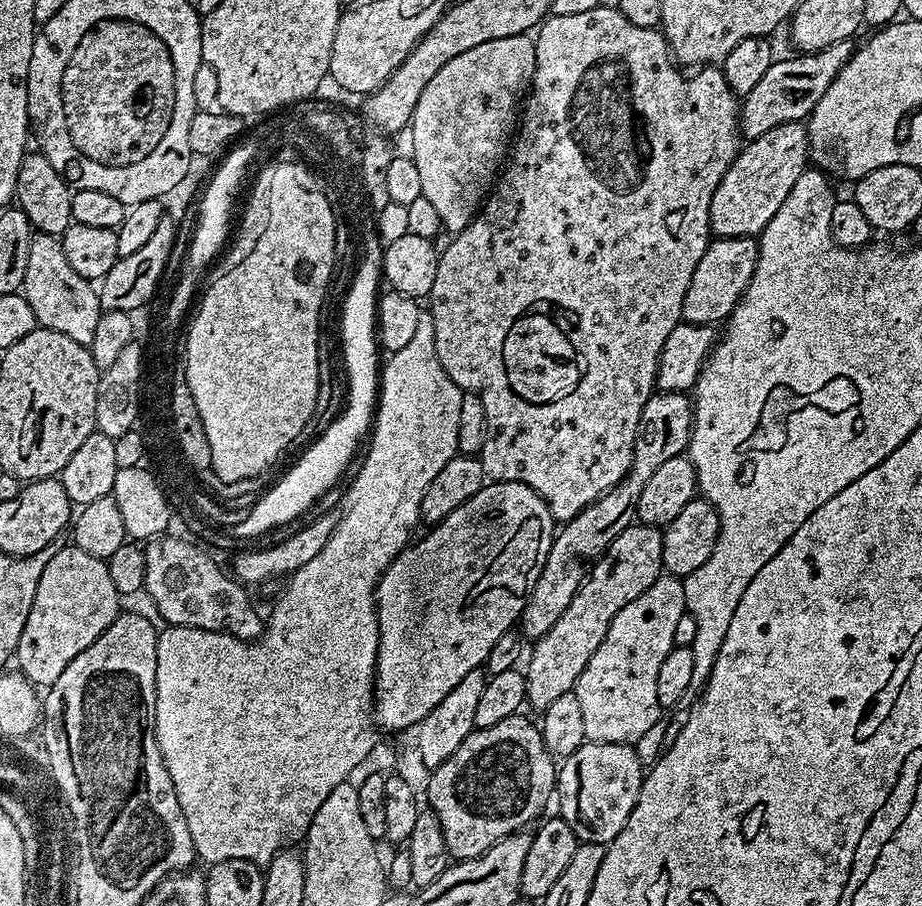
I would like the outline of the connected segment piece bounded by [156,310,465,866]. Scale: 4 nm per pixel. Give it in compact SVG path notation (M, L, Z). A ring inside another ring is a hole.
M421 311L418 326L410 342L402 350L387 357L388 365L383 365L382 379L378 384L378 407L374 412L374 427L371 429L372 445L364 456L360 473L348 488L348 509L336 521L336 529L330 534L326 546L318 550L318 555L310 558L306 566L287 577L288 589L280 596L272 617L267 617L263 636L259 640L247 641L234 638L230 634L211 632L201 628L177 628L161 631L158 642L158 670L156 671L156 741L162 758L170 770L182 814L190 826L194 837L194 850L197 857L204 856L205 865L226 862L230 858L242 858L266 866L276 857L281 848L299 841L307 833L312 816L322 802L326 802L334 786L345 783L354 766L362 762L366 754L378 743L377 725L374 723L374 685L376 683L376 654L378 652L378 622L376 621L376 587L390 562L413 539L412 527L421 523L420 503L434 478L455 456L458 446L458 410L462 410L465 393L446 374L442 362L438 362L438 350L434 346L434 322L431 311Z

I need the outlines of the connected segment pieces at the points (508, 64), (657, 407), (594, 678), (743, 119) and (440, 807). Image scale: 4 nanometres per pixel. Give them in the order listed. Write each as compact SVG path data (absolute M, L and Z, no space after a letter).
M531 35L494 38L490 42L482 42L482 46L474 46L474 50L466 50L466 54L458 54L458 58L450 58L450 62L446 62L446 66L430 78L426 90L422 90L422 98L418 98L410 125L410 155L422 178L422 196L438 209L438 218L445 233L461 232L480 211L480 205L509 155L510 133L518 120L518 101L529 91L535 69L536 41Z
M653 391L646 406L642 406L640 433L636 435L632 465L627 476L621 478L609 492L603 492L590 506L583 508L573 520L567 521L561 527L564 528L561 532L559 529L553 535L550 554L546 558L542 574L538 582L534 582L534 590L529 594L518 621L519 631L529 641L535 642L546 635L550 626L554 626L554 622L566 614L566 606L574 602L574 594L578 594L584 585L586 569L603 556L614 538L622 534L622 530L634 523L638 494L642 494L642 486L650 482L650 474L654 474L662 462L687 453L692 437L692 401L693 397L683 392Z
M667 574L660 575L646 591L635 596L629 604L622 606L622 610L618 610L618 614L614 614L614 618L606 630L606 638L602 638L602 646L598 646L598 650L594 650L594 658L590 658L590 662L586 662L586 670L582 670L582 674L578 678L574 689L578 702L582 706L582 719L584 719L586 725L586 734L589 741L598 744L623 744L625 746L632 746L635 745L638 738L642 738L642 734L646 734L646 730L650 730L650 726L661 723L662 716L660 715L662 715L662 709L658 702L658 670L662 667L662 662L666 659L666 654L670 654L670 650L674 646L674 629L678 627L678 618L682 618L685 614L683 579Z
M852 40L834 42L834 46L823 48L817 52L792 54L789 60L777 59L766 70L765 76L754 85L754 90L742 98L740 106L740 130L748 140L766 134L766 130L774 130L774 126L782 126L786 122L807 121L814 106L822 99L822 94L830 90L830 82L838 78L838 70L846 63L854 51Z
M524 714L502 718L498 726L472 731L442 766L431 769L429 778L429 809L442 826L449 857L456 862L477 860L490 846L513 832L527 829L528 823L547 806L548 799L553 799L557 775L557 761L546 750L539 727L531 724Z

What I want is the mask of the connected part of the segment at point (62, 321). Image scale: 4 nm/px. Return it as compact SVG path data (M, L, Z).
M45 232L33 235L30 242L30 259L26 261L26 278L22 295L30 306L35 323L41 328L49 328L58 334L66 334L66 338L74 338L74 342L88 346L94 338L94 329L98 327L101 314L100 298L97 289L89 281L83 280L66 262L66 254L62 250L59 239Z

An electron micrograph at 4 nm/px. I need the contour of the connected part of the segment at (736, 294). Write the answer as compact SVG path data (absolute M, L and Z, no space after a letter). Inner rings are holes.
M722 236L709 239L706 254L702 254L702 259L694 270L694 278L690 278L686 298L682 300L683 323L716 326L727 321L750 286L750 278L754 278L754 266L758 266L759 253L760 245L754 236Z

